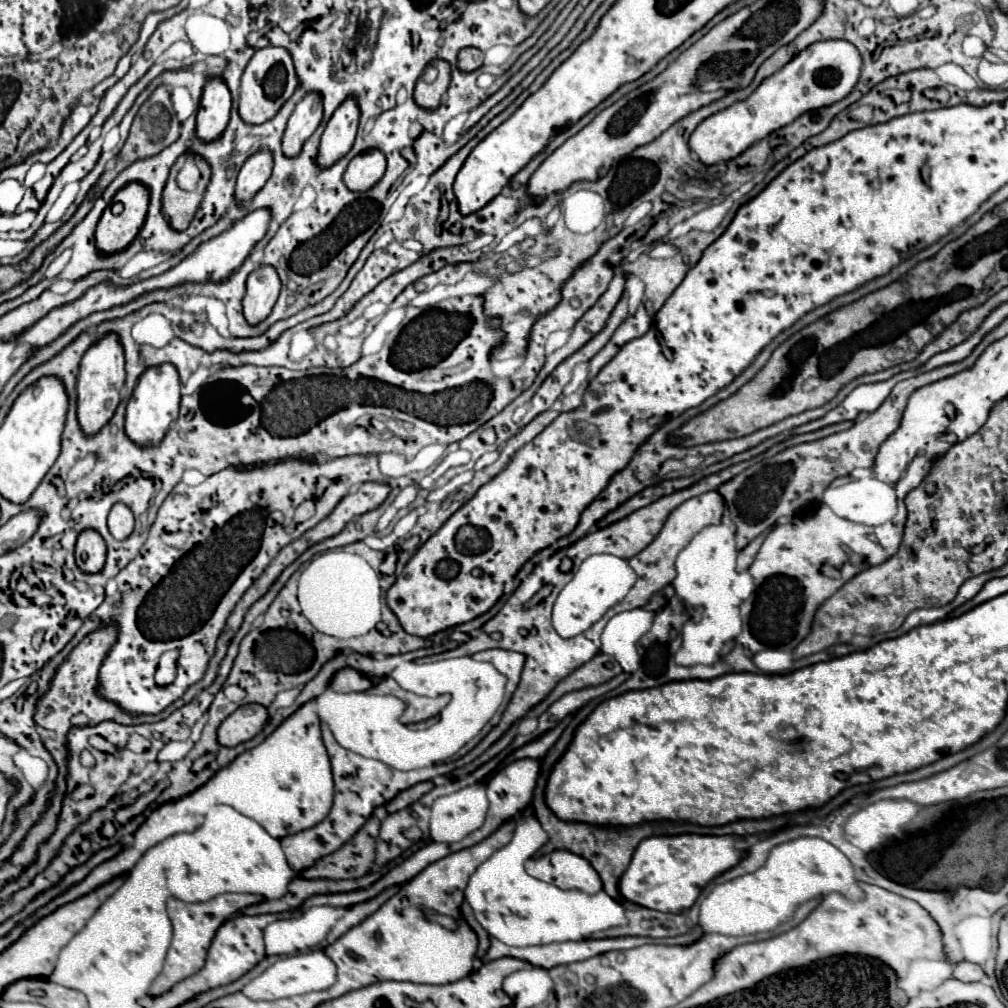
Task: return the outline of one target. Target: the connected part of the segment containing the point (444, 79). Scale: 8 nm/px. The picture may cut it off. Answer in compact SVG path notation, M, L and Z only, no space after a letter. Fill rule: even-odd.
M434 60L434 66L438 70L436 78L426 80L426 76L422 74L414 90L416 104L428 110L434 110L440 104L440 96L448 90L450 84L450 64L446 60Z

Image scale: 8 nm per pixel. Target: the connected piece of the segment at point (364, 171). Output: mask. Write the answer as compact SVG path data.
M366 150L352 158L344 172L344 182L354 192L370 190L386 170L386 158L380 150Z

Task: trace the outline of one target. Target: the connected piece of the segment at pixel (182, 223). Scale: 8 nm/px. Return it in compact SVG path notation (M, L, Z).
M182 154L172 170L170 170L170 178L168 178L168 184L164 188L164 194L162 194L162 208L164 212L170 216L170 226L176 228L176 230L186 230L188 224L192 222L200 202L202 202L202 196L204 196L204 190L210 182L210 176L212 176L212 170L210 170L210 164L200 156L200 172L202 172L202 178L198 182L198 188L194 192L186 192L182 188L178 188L176 184L176 174L180 172L182 164L186 162L186 156L188 154Z

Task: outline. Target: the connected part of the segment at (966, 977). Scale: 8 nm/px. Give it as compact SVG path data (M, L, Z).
M958 962L954 966L952 976L956 980L962 980L962 982L978 982L978 980L984 978L984 970L978 964L972 964L972 962Z

